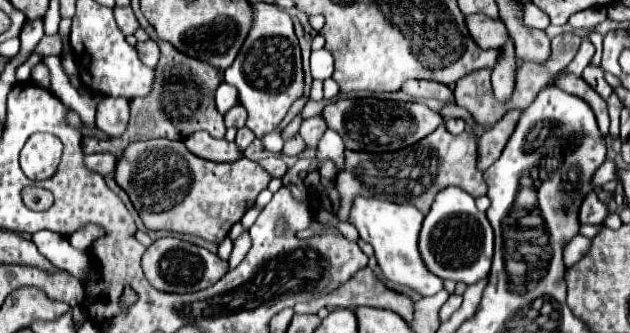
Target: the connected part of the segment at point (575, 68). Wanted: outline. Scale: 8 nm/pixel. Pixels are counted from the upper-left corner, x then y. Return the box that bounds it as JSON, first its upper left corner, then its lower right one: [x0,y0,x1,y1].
[565,40,595,76]

